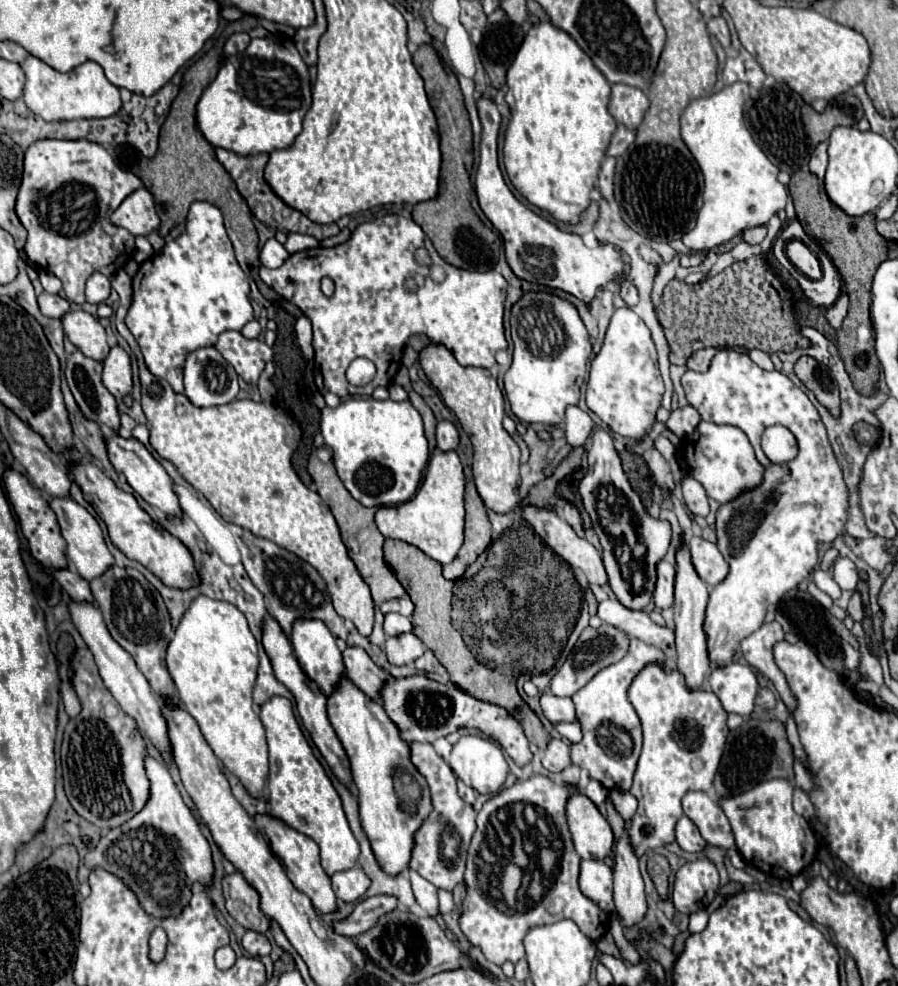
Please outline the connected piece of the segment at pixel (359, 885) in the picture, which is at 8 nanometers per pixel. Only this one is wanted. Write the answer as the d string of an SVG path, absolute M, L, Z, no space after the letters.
M353 867L349 871L335 873L335 875L331 875L331 881L333 881L335 895L339 899L343 899L345 903L359 901L365 895L365 891L367 891L367 887L371 883L361 867Z

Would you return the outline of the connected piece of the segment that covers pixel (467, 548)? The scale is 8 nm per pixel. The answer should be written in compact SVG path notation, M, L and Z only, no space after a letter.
M461 431L461 443L457 449L457 455L463 463L465 469L465 479L467 479L467 487L465 487L465 543L459 549L457 557L443 565L443 577L445 579L459 579L463 577L465 569L487 549L487 545L491 543L491 523L487 519L487 509L483 507L483 501L475 489L473 483L473 473L471 473L471 457L473 457L473 447L471 441L467 437L465 431Z

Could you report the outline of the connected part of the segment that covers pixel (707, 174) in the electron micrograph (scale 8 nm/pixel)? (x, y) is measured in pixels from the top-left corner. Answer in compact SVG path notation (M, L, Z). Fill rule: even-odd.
M733 83L733 85L723 87L723 91L719 91L719 93L691 101L689 107L681 115L681 137L683 137L685 145L689 147L691 155L695 157L695 161L699 163L701 173L705 177L703 207L699 211L697 225L693 231L689 231L683 237L683 243L693 251L719 247L747 229L767 225L769 219L779 209L783 209L787 203L787 187L781 185L777 179L779 169L767 159L767 155L759 149L759 145L753 141L751 133L745 127L743 107L745 107L747 99L749 99L749 85L747 83Z

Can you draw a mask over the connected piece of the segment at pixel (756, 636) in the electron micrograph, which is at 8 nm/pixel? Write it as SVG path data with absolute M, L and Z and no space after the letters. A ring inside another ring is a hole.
M777 621L765 623L755 633L751 633L749 637L745 637L741 641L741 653L749 665L757 667L775 685L781 699L787 703L789 711L793 711L795 697L791 695L791 691L787 687L787 679L781 673L781 669L775 665L775 659L773 659L773 645L779 643L781 639L783 639L781 625Z

